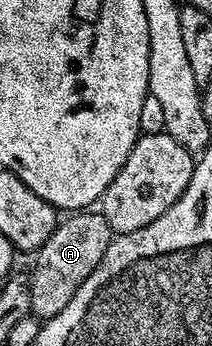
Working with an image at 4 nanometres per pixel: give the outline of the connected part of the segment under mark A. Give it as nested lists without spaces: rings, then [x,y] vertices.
[[[77,210],[60,221],[57,229],[47,238],[42,248],[35,253],[37,261],[33,264],[33,272],[28,273],[31,294],[30,313],[44,322],[55,318],[59,310],[67,307],[67,302],[75,298],[75,290],[91,278],[91,270],[103,262],[103,254],[107,254],[107,246],[111,246],[115,233],[107,222],[107,218],[97,210]]]

